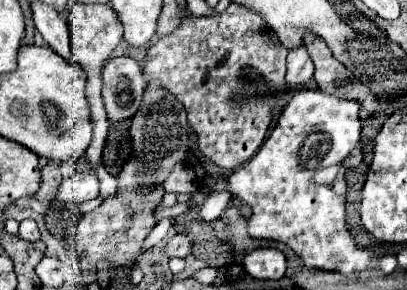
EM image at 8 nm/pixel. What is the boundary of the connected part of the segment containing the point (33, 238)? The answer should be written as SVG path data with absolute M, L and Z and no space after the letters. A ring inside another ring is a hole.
M22 220L20 222L20 232L18 236L26 242L38 242L40 240L40 232L38 232L38 226L34 220Z

